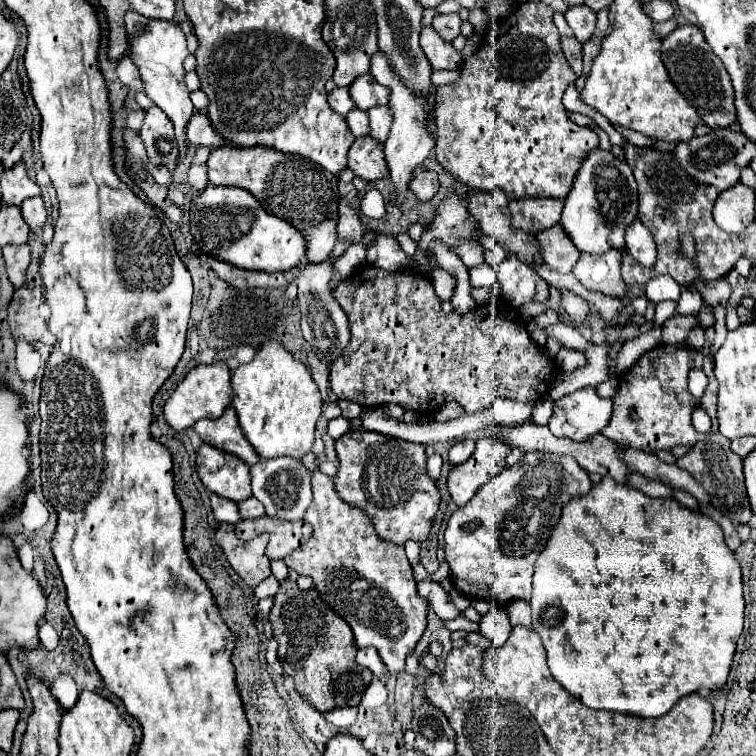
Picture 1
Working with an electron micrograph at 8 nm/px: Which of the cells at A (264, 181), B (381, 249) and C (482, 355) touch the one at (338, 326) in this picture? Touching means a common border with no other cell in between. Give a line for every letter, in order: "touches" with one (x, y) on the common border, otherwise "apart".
A: touches (317, 263)
B: apart
C: touches (348, 325)

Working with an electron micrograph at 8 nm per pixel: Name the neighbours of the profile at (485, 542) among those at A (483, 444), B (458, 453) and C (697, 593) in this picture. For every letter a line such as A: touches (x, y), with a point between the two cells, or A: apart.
A: touches (480, 488)
B: apart
C: touches (550, 536)

